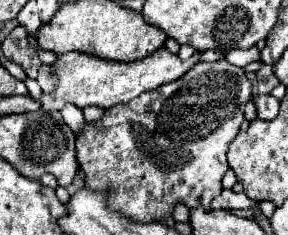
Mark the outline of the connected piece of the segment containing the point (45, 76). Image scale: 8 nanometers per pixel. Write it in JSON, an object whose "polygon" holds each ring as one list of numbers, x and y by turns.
{"polygon":[[42,64,42,66,40,66,36,80,38,80,38,84,42,86,44,92,52,92,52,88,56,86,56,76,52,76,48,64]]}

